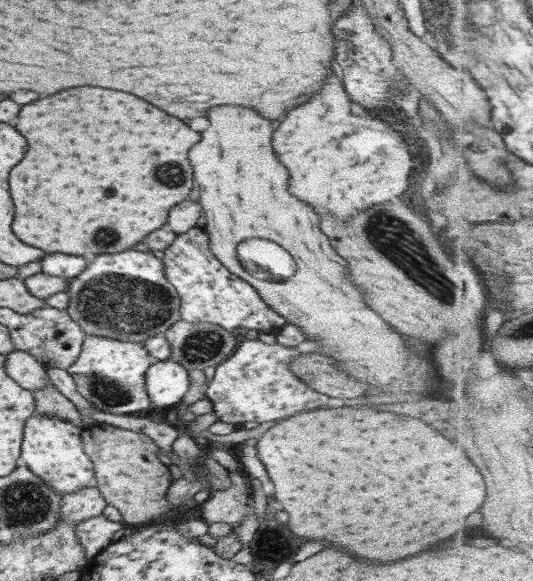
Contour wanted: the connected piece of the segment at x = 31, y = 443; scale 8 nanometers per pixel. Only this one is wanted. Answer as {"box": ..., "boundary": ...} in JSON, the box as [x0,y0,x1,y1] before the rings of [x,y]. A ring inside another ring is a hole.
{"box":[21,413,95,495],"boundary":[[[33,413],[31,419],[23,425],[23,443],[21,443],[21,461],[25,467],[41,478],[59,495],[78,489],[95,486],[91,460],[82,450],[80,432],[83,428],[55,416]]]}

